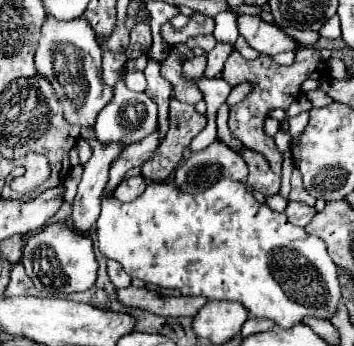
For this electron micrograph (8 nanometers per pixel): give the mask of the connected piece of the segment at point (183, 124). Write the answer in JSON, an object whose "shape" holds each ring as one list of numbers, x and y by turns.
{"shape":[[171,98,169,106,169,132,151,160,141,166,141,176,145,180,167,180,171,172,183,162,183,150,191,140,205,128,207,118,195,110,191,104,183,104]]}

